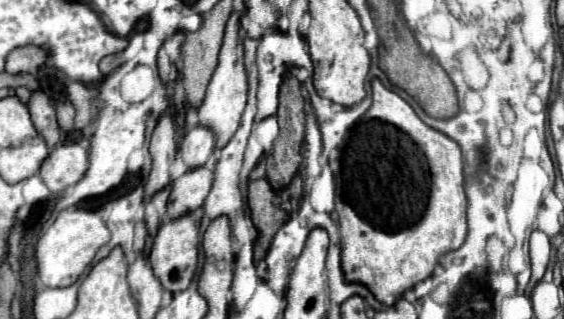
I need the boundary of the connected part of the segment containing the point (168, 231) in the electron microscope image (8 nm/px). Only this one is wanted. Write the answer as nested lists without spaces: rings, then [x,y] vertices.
[[[186,213],[182,217],[176,217],[160,225],[150,249],[150,263],[154,275],[160,279],[164,289],[176,293],[176,291],[184,291],[190,285],[198,265],[198,225],[192,213]]]

